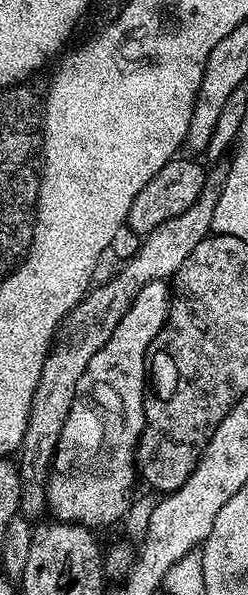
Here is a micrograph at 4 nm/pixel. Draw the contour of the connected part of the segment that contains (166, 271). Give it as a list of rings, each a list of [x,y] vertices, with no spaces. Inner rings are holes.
[[[224,167],[217,168],[214,172],[210,171],[205,182],[205,189],[199,194],[196,202],[187,210],[183,210],[183,214],[179,214],[175,218],[167,218],[167,222],[162,222],[160,226],[155,226],[155,230],[147,233],[138,243],[141,245],[138,246],[137,253],[106,284],[99,285],[100,283],[98,283],[86,295],[85,299],[66,316],[64,324],[59,329],[59,339],[50,348],[47,358],[43,362],[39,386],[35,386],[35,398],[31,398],[27,430],[23,434],[23,442],[19,449],[19,457],[21,456],[21,460],[19,459],[17,464],[21,482],[21,507],[19,515],[23,519],[37,522],[42,519],[41,514],[43,513],[44,515],[46,513],[47,501],[45,495],[49,489],[49,474],[53,467],[53,455],[57,453],[61,431],[67,422],[67,414],[77,397],[77,387],[81,381],[83,370],[87,370],[87,362],[91,362],[91,358],[95,358],[95,354],[105,345],[107,338],[111,338],[111,334],[117,325],[119,314],[130,308],[142,284],[155,282],[156,280],[168,281],[176,276],[178,270],[187,263],[187,254],[191,254],[191,250],[195,250],[195,246],[199,246],[199,242],[203,242],[203,238],[210,235],[213,227],[215,206],[219,202],[219,194],[225,184],[225,173],[226,169]]]

